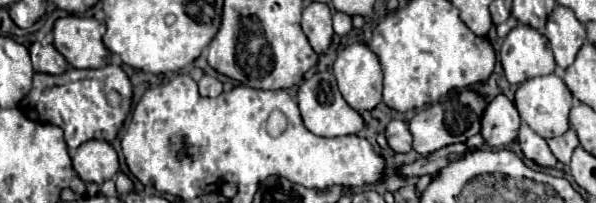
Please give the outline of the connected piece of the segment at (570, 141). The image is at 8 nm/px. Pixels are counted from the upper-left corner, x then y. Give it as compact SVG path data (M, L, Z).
M567 130L563 136L557 136L557 138L551 138L547 140L551 152L555 154L555 158L561 162L561 164L569 164L571 162L571 154L573 150L579 146L579 138L573 130Z

